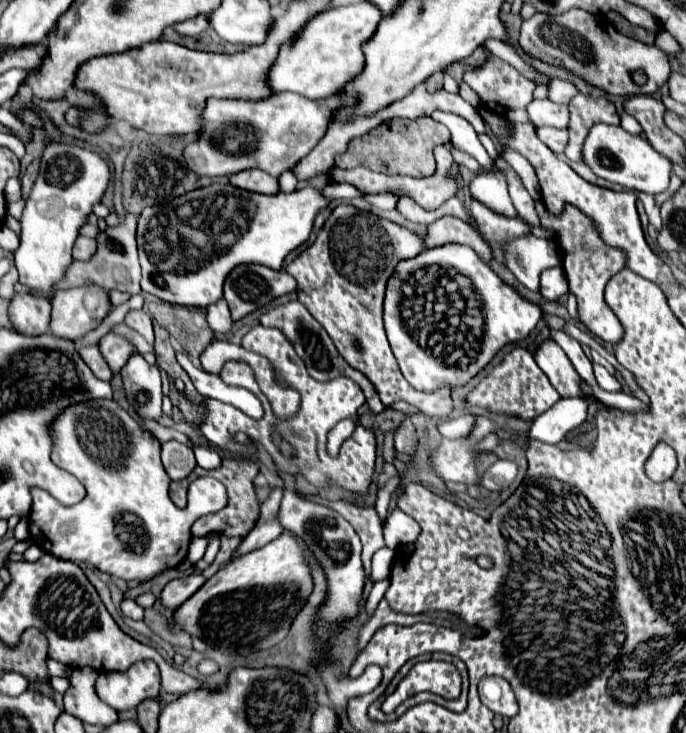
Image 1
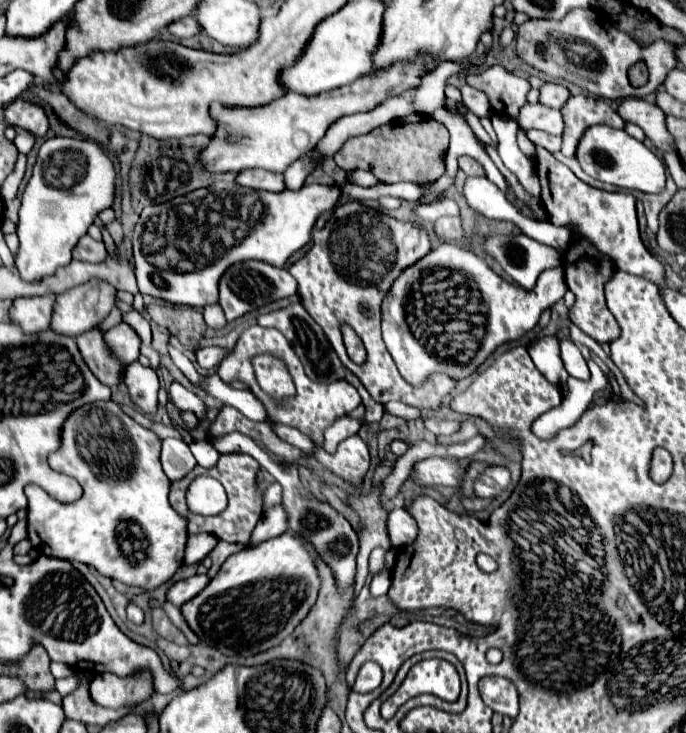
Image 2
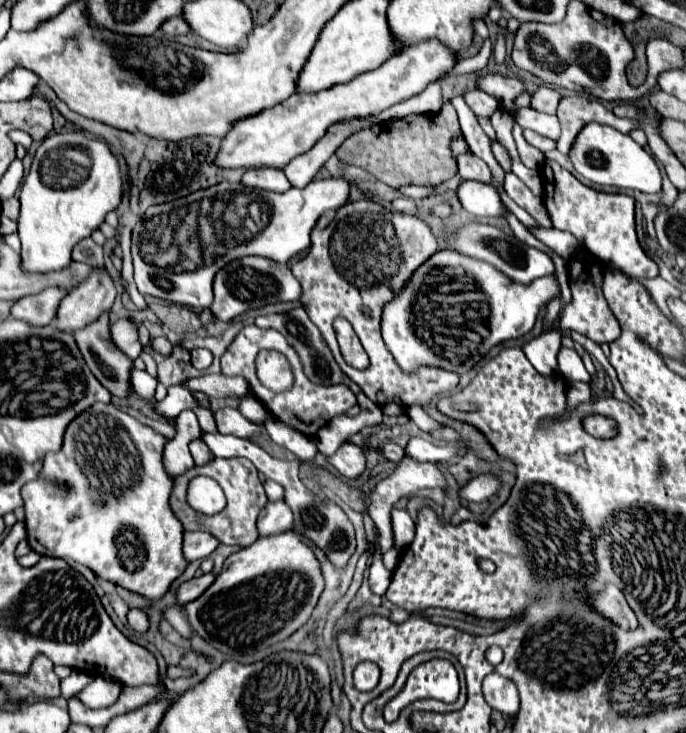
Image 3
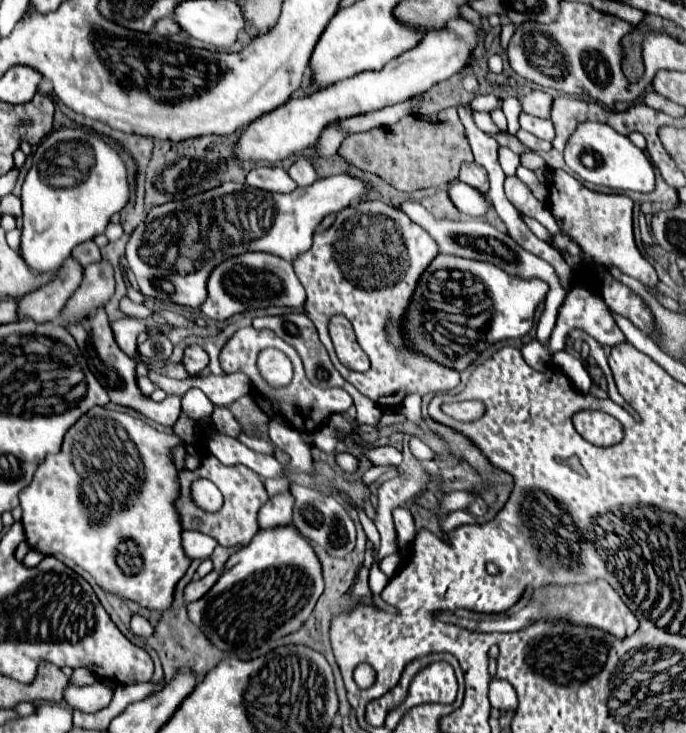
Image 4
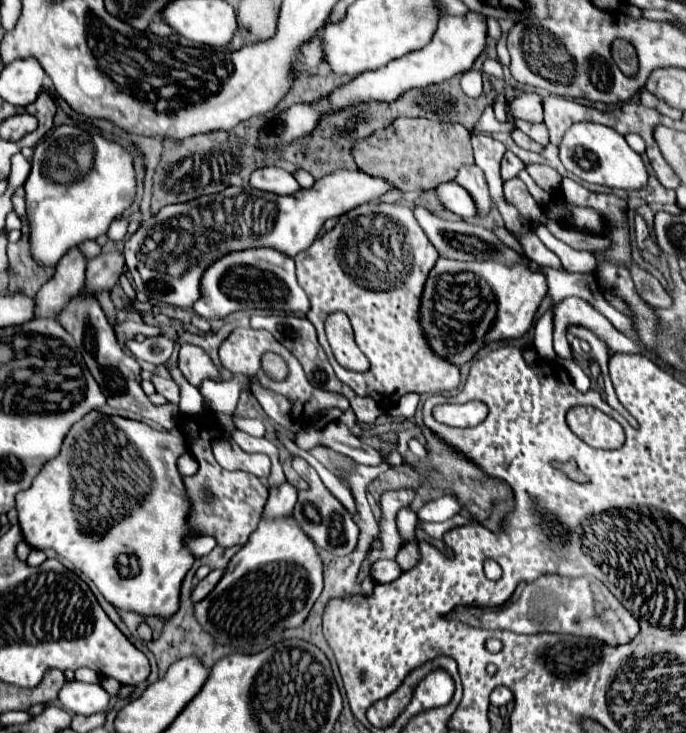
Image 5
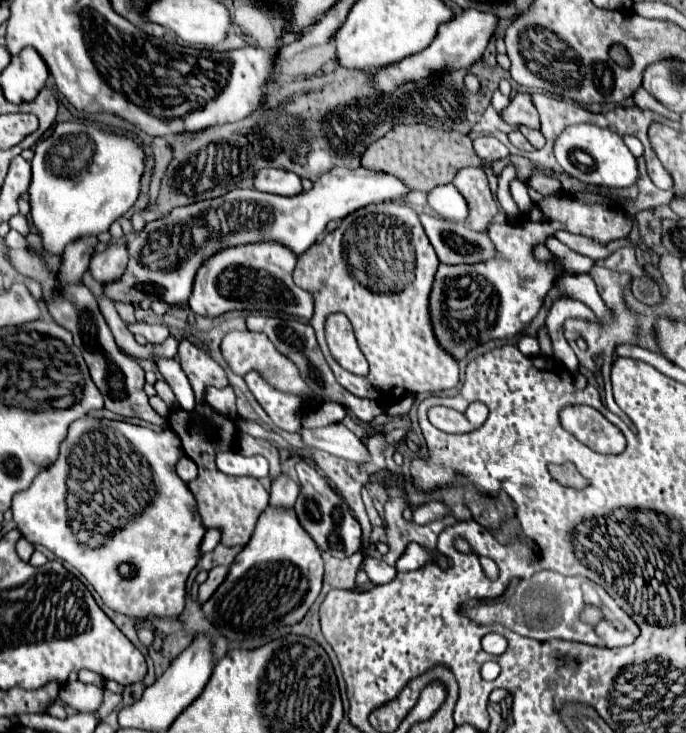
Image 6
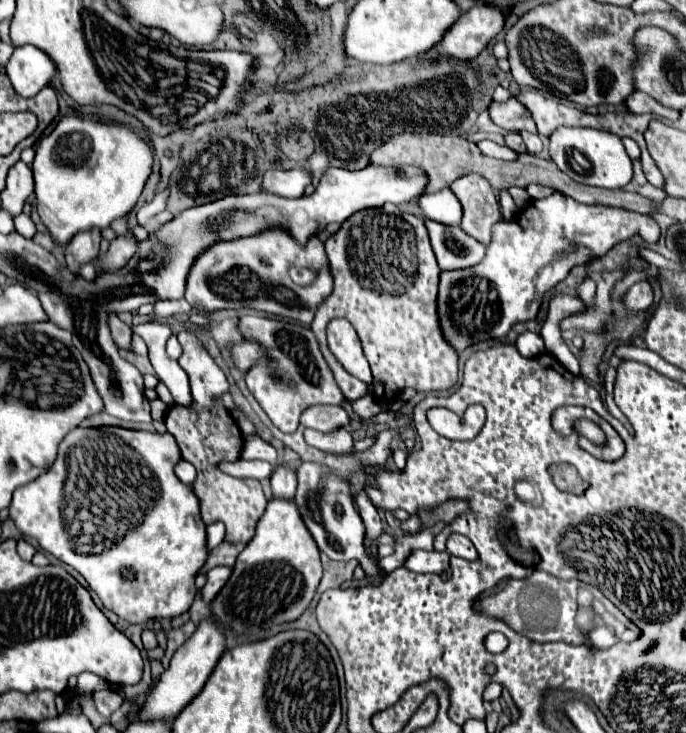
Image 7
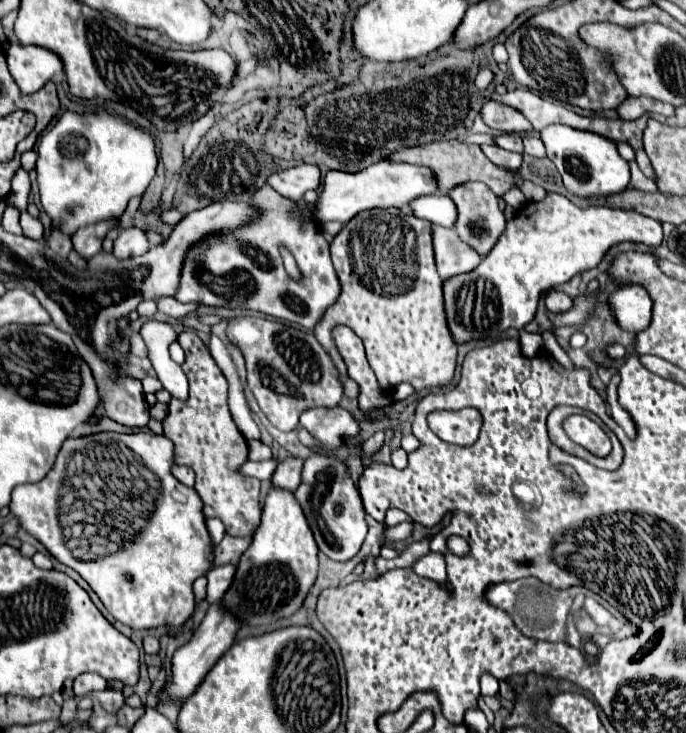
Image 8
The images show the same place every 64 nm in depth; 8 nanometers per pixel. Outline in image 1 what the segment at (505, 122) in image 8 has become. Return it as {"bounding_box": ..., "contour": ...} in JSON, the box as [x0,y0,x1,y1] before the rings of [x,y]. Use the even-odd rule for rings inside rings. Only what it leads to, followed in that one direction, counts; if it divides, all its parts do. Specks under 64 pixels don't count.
{"bounding_box":[548,80,578,104],"contour":[[[570,80],[550,82],[550,92],[548,92],[550,100],[554,100],[558,104],[568,104],[574,94],[578,94],[578,88],[574,86],[574,82],[570,82]]]}

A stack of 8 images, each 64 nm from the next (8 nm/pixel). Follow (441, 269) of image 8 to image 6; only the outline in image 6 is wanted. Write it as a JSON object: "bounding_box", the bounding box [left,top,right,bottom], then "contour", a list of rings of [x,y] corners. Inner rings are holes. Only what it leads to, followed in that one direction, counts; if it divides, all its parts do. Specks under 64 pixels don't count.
{"bounding_box":[420,214,496,264],"contour":[[[420,214],[420,222],[444,264],[476,264],[496,256],[490,236],[486,232],[472,232],[464,222],[440,220],[430,214]]]}

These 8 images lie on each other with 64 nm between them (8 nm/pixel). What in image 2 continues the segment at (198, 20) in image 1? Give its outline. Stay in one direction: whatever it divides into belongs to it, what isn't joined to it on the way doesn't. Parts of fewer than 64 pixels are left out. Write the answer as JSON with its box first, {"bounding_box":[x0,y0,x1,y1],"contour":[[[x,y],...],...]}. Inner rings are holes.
{"bounding_box":[168,16,200,38],"contour":[[[194,16],[182,18],[182,20],[174,22],[174,24],[170,24],[168,30],[170,30],[170,34],[174,34],[174,36],[178,36],[178,38],[190,38],[190,36],[200,34],[200,26],[196,24]]]}

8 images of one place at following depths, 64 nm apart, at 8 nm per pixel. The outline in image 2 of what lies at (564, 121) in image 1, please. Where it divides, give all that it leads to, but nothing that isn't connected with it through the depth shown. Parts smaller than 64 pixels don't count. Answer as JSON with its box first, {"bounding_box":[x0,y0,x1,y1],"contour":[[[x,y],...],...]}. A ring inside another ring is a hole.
{"bounding_box":[518,102,564,134],"contour":[[[540,102],[536,104],[526,104],[520,110],[520,120],[518,120],[520,128],[538,128],[550,134],[562,134],[564,130],[564,118],[560,116],[560,110],[544,106]]]}

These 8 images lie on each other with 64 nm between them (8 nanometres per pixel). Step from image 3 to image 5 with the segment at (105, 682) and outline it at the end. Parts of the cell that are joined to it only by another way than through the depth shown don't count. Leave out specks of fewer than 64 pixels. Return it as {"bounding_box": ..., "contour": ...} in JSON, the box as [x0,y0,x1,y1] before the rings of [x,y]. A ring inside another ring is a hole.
{"bounding_box":[58,680,110,716],"contour":[[[70,680],[62,686],[58,702],[68,712],[90,716],[90,714],[96,714],[108,706],[110,694],[100,684],[84,684],[84,682]]]}

